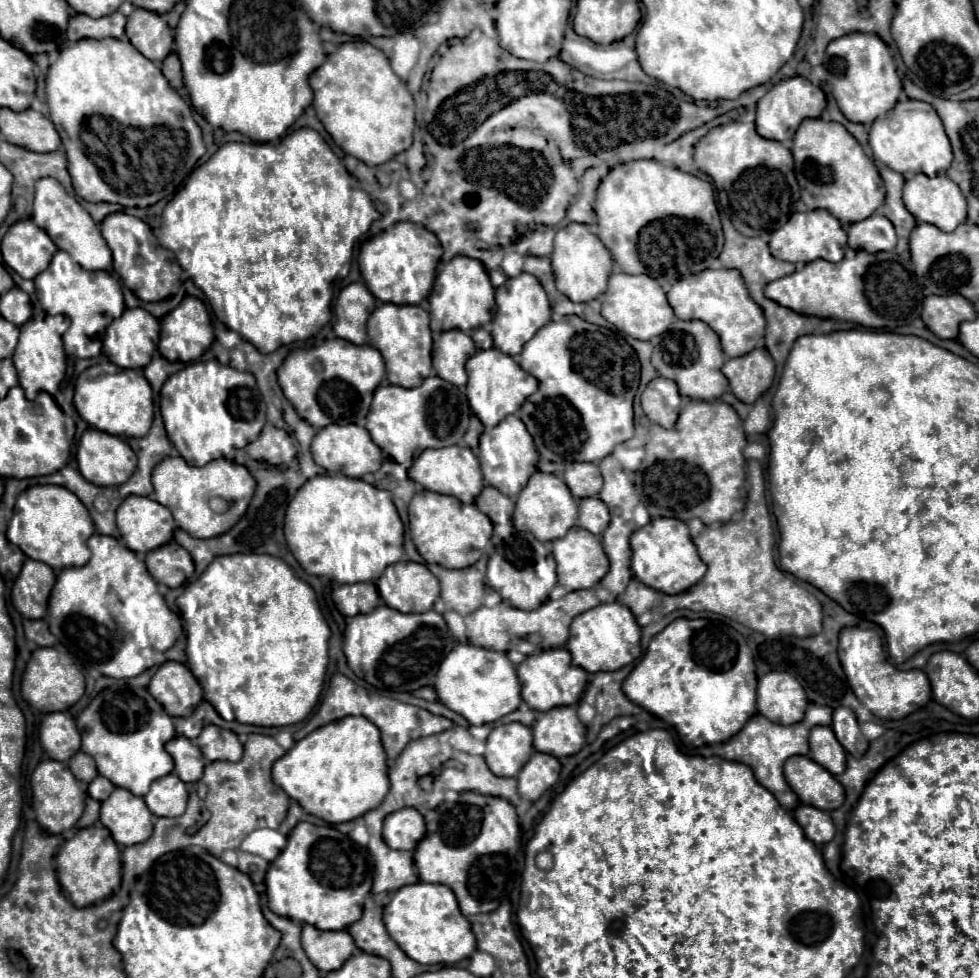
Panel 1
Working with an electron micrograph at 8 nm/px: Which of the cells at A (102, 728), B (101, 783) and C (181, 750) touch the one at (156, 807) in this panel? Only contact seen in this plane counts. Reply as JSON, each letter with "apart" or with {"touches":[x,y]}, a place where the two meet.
{"A":{"touches":[156,779]},"B":"apart","C":{"touches":[179,777]}}

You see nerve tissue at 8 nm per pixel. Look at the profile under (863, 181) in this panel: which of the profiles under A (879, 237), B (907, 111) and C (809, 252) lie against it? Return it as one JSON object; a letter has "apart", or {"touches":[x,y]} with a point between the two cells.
{"A":{"touches":[862,220]},"B":{"touches":[873,158]},"C":{"touches":[829,212]}}

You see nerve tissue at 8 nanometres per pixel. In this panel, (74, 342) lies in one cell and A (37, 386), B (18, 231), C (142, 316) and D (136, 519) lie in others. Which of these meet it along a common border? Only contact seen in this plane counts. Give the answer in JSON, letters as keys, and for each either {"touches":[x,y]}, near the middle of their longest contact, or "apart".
{"A":{"touches":[62,338]},"B":{"touches":[47,265]},"C":{"touches":[107,327]},"D":"apart"}

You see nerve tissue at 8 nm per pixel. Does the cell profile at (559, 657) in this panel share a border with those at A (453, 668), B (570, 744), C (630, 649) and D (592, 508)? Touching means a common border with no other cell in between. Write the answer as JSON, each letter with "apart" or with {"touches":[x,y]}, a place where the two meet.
{"A":{"touches":[519,684]},"B":{"touches":[556,706]},"C":{"touches":[573,662]},"D":"apart"}

